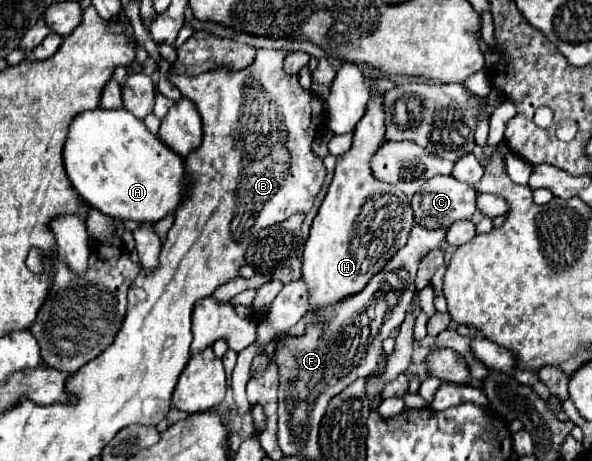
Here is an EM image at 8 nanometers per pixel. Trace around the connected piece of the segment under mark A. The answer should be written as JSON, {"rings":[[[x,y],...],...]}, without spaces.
{"rings":[[[124,108],[118,110],[90,110],[78,114],[72,120],[66,142],[64,142],[64,166],[70,178],[70,184],[78,194],[102,214],[114,220],[134,220],[134,222],[158,222],[166,214],[172,214],[184,198],[184,160],[174,154],[168,146],[164,146],[158,136],[150,134],[148,128],[140,118],[126,112]]]}

